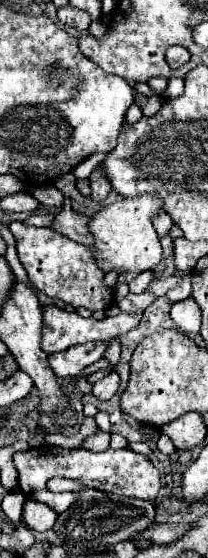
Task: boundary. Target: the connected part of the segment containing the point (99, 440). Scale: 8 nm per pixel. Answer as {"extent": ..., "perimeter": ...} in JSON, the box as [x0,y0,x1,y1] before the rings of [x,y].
{"extent":[82,430,110,452],"perimeter":[[[98,430],[94,436],[88,436],[88,438],[82,442],[82,446],[84,446],[86,450],[94,450],[94,452],[106,450],[108,444],[110,444],[110,432],[102,432],[102,430]]]}

